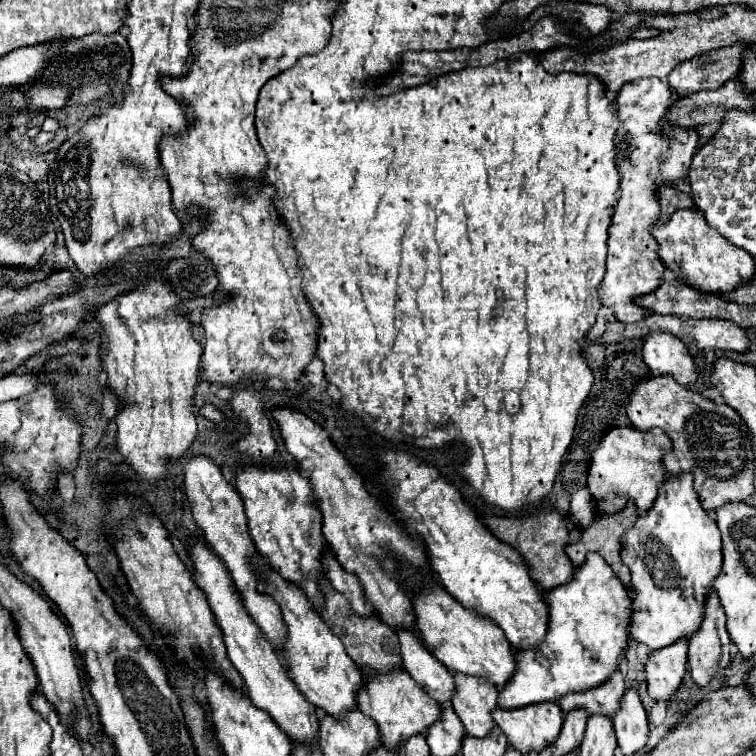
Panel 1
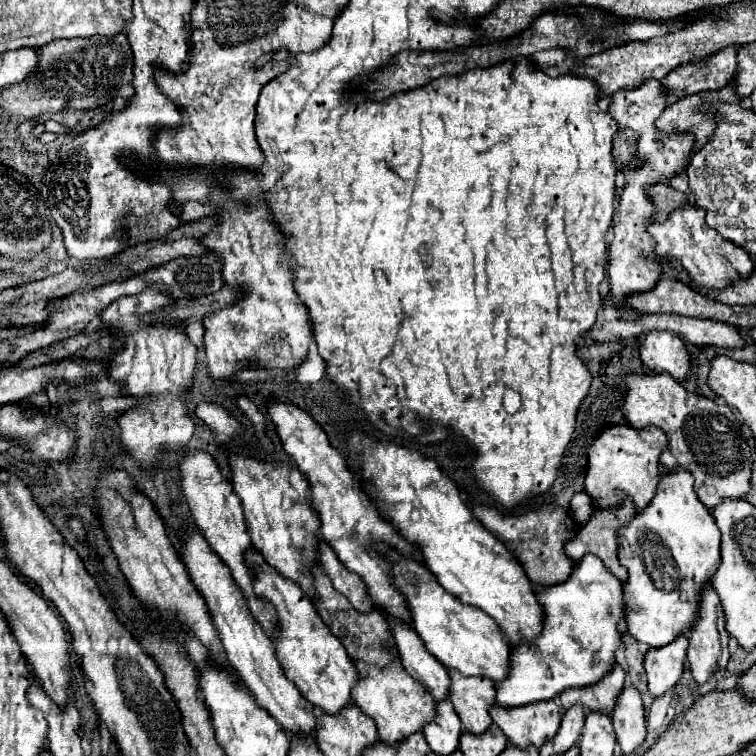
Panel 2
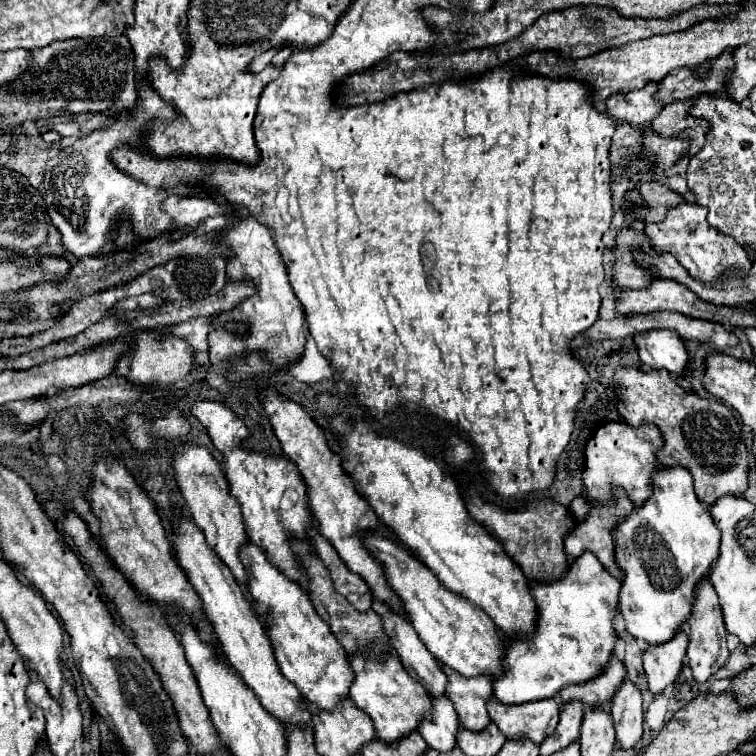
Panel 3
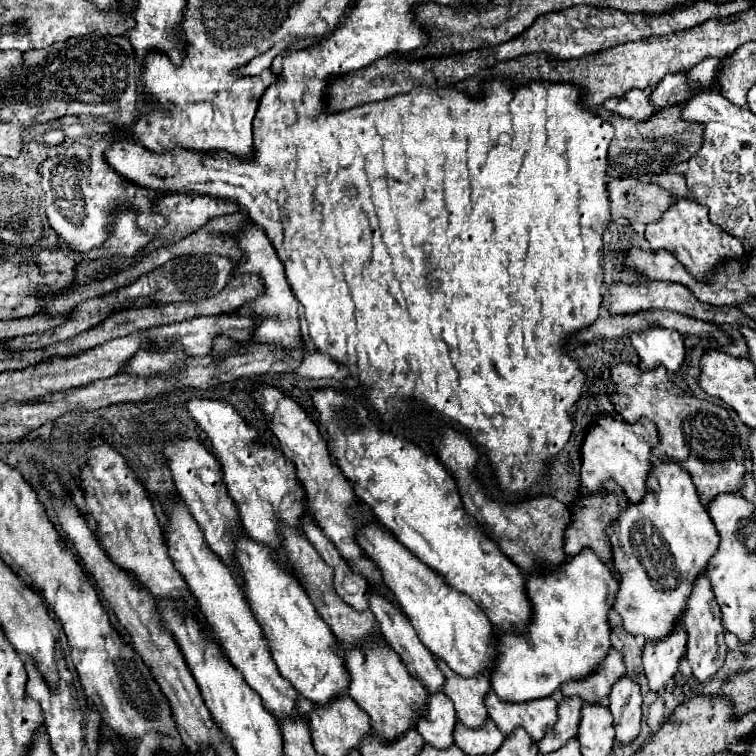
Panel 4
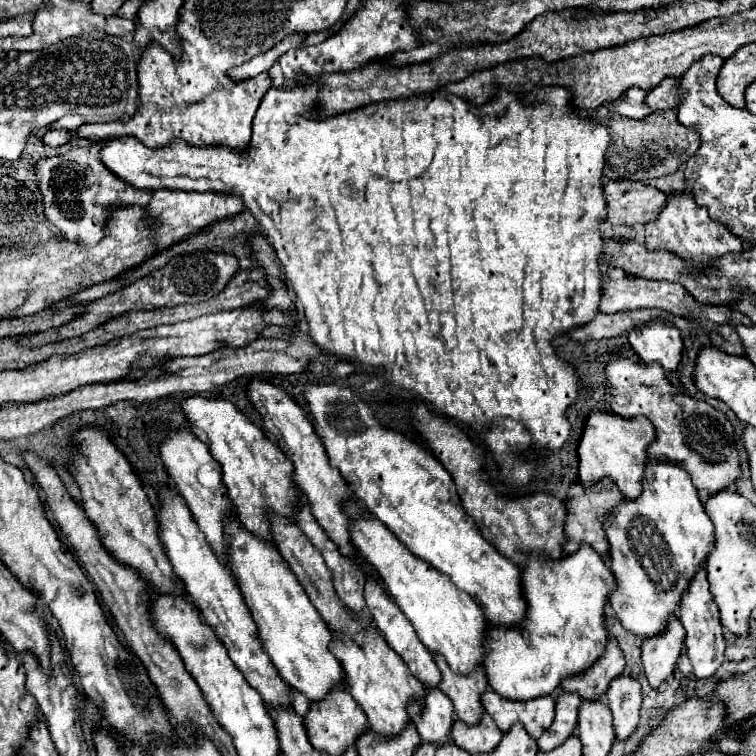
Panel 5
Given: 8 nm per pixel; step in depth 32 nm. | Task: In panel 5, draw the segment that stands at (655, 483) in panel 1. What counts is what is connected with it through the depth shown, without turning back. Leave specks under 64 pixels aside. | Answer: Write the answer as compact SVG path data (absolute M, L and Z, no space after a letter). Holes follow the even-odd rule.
M594 410L588 414L584 432L578 444L578 476L580 482L592 486L598 478L610 476L612 482L620 488L620 492L628 500L636 500L640 494L640 480L644 474L644 464L648 460L646 448L654 438L654 426L644 416L636 418L620 418L616 414Z

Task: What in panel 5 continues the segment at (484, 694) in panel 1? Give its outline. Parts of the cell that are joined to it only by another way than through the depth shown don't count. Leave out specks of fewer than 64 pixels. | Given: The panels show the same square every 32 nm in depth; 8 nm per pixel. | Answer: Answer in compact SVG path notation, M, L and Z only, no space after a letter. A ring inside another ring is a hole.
M438 654L432 656L442 674L442 682L438 688L452 700L456 718L460 718L466 724L476 724L484 712L480 704L480 694L488 688L488 678L484 668L480 666L474 668L470 674L460 674L446 664L444 656Z

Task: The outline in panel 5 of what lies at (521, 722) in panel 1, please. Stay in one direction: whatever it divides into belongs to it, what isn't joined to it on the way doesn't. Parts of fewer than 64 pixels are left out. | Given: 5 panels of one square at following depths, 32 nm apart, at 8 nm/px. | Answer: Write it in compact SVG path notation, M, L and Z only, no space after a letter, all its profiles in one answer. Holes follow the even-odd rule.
M486 688L486 692L480 696L480 702L502 732L506 732L514 722L522 722L532 738L538 738L540 732L544 732L544 728L552 724L556 704L552 696L538 696L536 700L524 702L504 700L492 688Z

